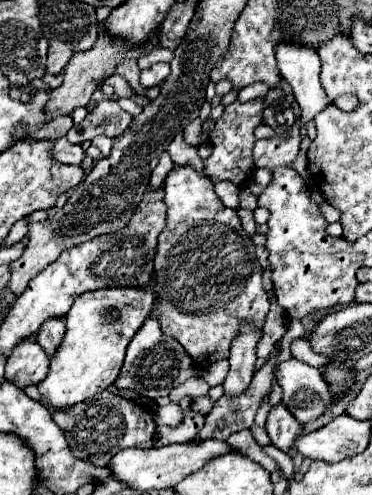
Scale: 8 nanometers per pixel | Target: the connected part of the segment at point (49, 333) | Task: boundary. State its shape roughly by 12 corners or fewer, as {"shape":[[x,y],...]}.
{"shape":[[64,318],[48,320],[38,344],[48,358],[56,354],[66,334]]}

